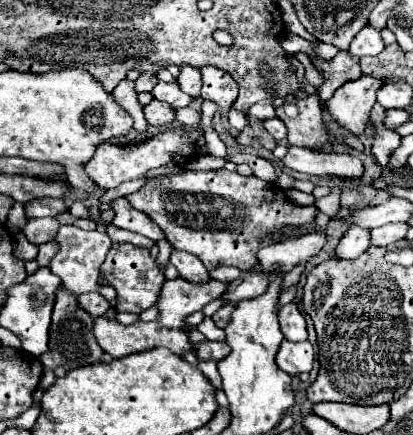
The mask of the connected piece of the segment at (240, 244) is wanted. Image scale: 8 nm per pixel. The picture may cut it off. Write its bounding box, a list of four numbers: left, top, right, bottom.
[127,170,317,270]

